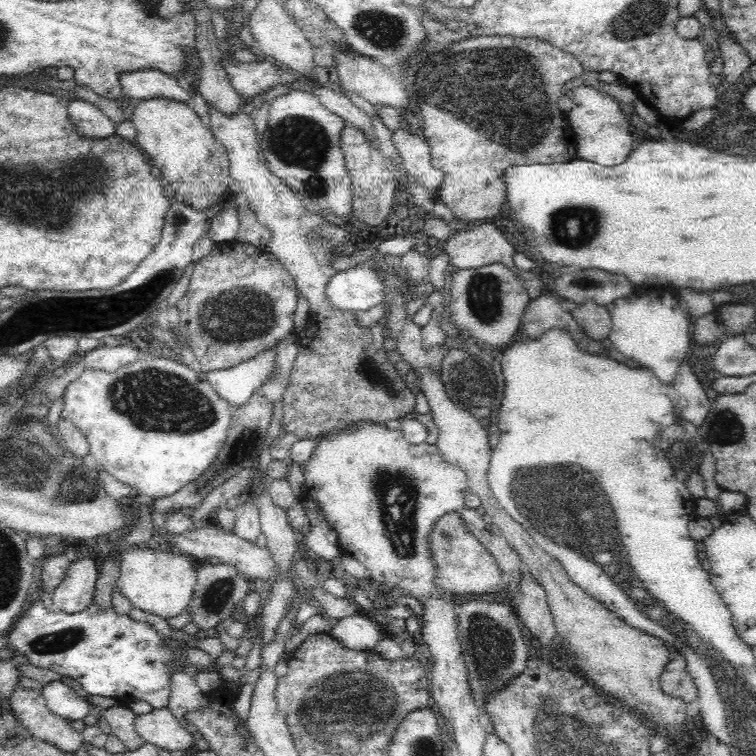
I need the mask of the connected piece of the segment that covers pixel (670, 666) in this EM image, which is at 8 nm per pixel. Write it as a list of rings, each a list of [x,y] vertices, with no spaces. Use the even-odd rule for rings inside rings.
[[[677,656],[669,660],[663,668],[659,681],[664,694],[682,699],[689,704],[696,702],[697,686],[687,671],[687,662],[684,657]]]

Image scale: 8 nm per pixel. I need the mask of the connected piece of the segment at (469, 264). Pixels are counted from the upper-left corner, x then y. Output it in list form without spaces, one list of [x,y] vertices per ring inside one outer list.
[[[472,223],[469,229],[456,231],[447,242],[443,250],[458,270],[474,270],[496,262],[510,269],[515,267],[513,256],[518,250],[494,223]]]

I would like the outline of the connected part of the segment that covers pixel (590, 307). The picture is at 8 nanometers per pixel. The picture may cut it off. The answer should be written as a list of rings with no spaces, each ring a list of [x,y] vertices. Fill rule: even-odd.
[[[587,300],[571,311],[574,321],[594,340],[608,340],[612,328],[611,317],[604,306],[599,306],[593,300]]]

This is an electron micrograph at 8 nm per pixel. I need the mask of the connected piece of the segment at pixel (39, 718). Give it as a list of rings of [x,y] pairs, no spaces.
[[[16,685],[14,692],[6,700],[6,710],[10,711],[19,720],[32,737],[52,744],[62,753],[73,754],[75,751],[83,748],[83,737],[80,735],[80,732],[76,732],[67,719],[52,713],[47,707],[41,691]]]

